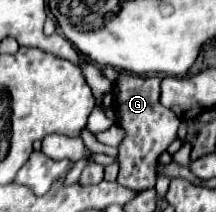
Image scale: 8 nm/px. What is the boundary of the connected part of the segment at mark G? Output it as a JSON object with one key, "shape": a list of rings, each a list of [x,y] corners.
{"shape":[[[119,72],[113,86],[113,110],[117,112],[117,124],[123,128],[125,136],[119,144],[119,178],[117,182],[131,190],[147,190],[155,186],[155,164],[161,152],[177,138],[179,118],[161,106],[159,102],[159,76],[137,76],[129,72]]]}

